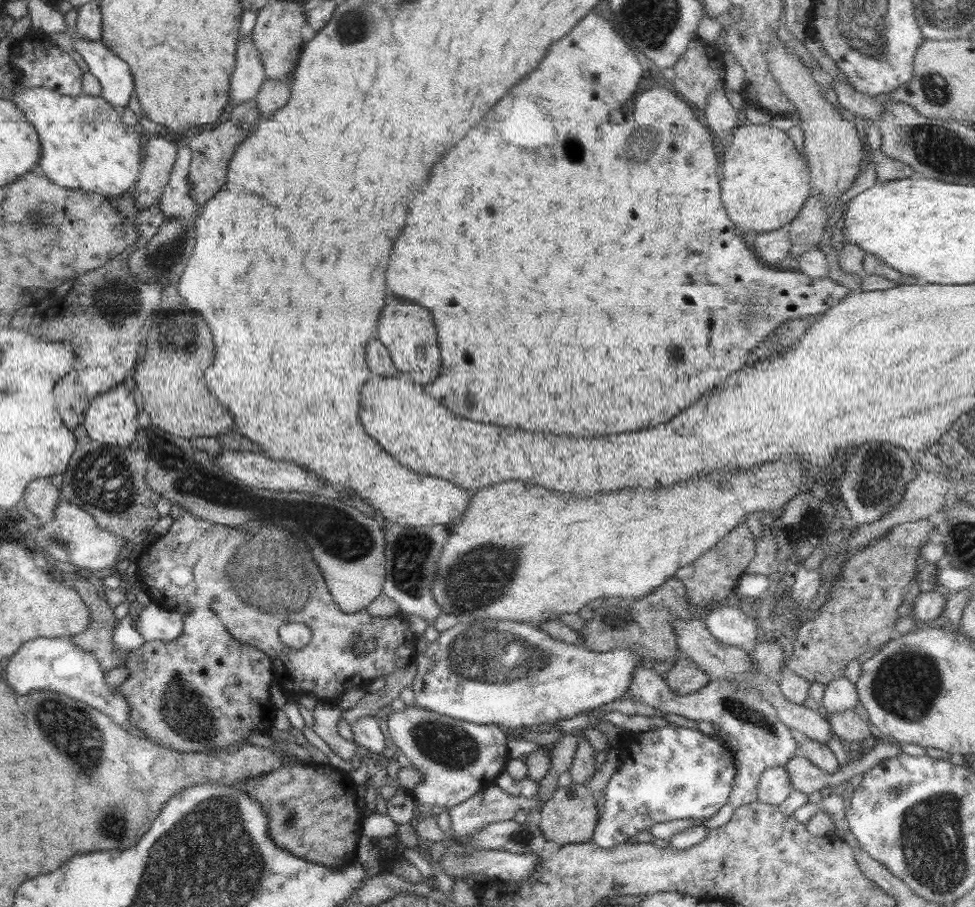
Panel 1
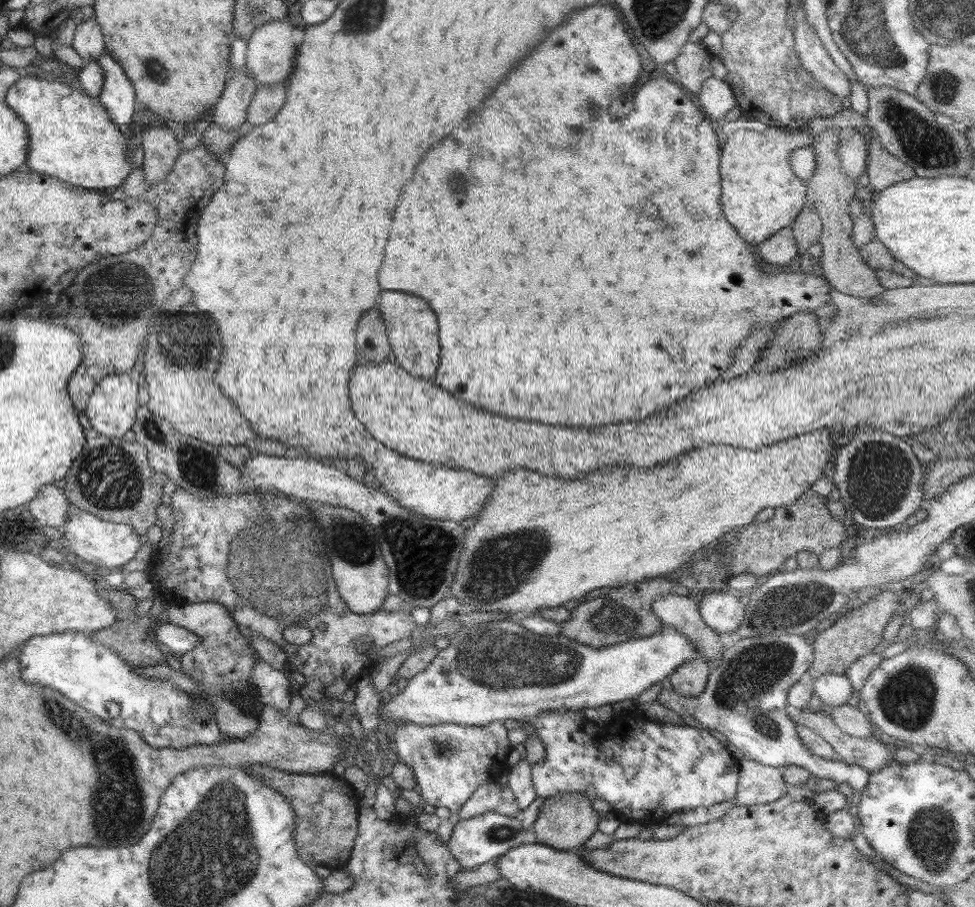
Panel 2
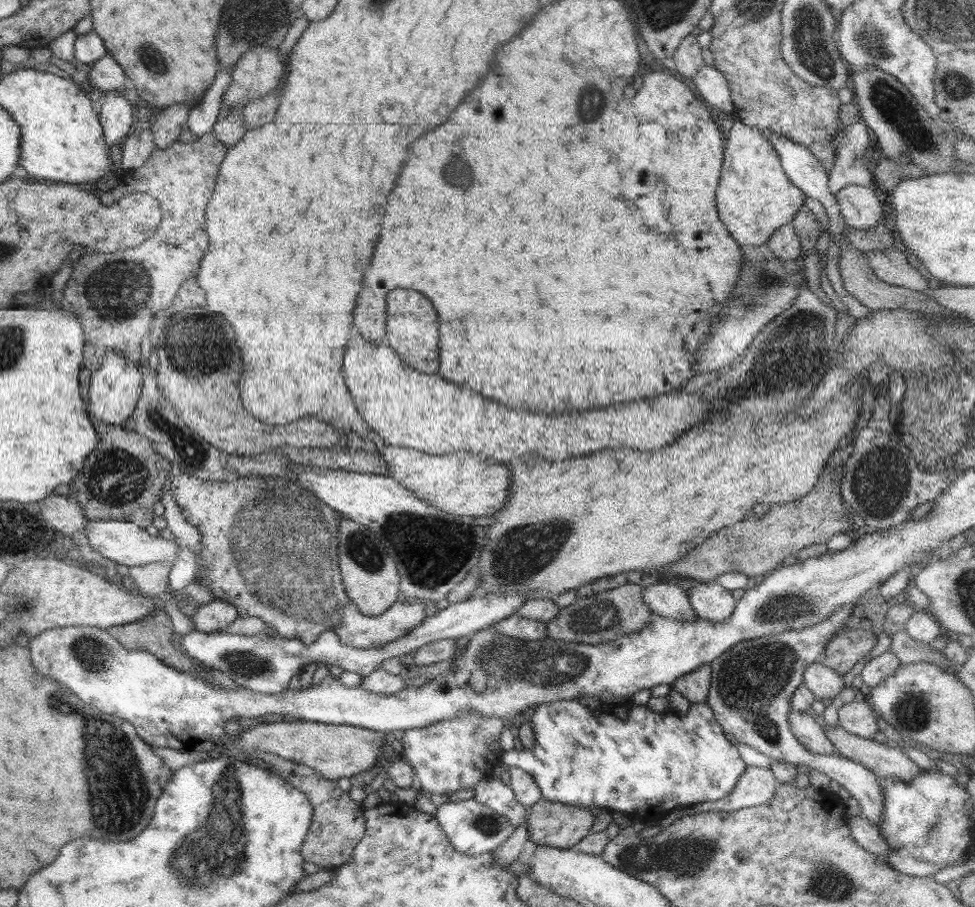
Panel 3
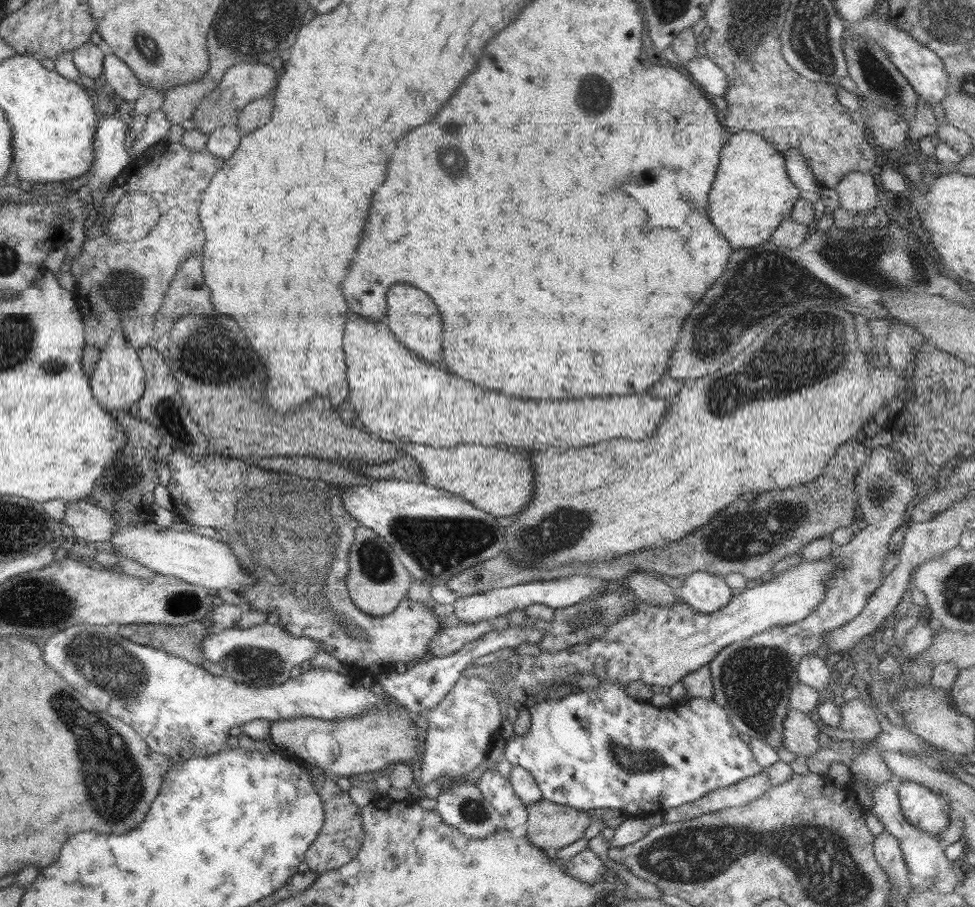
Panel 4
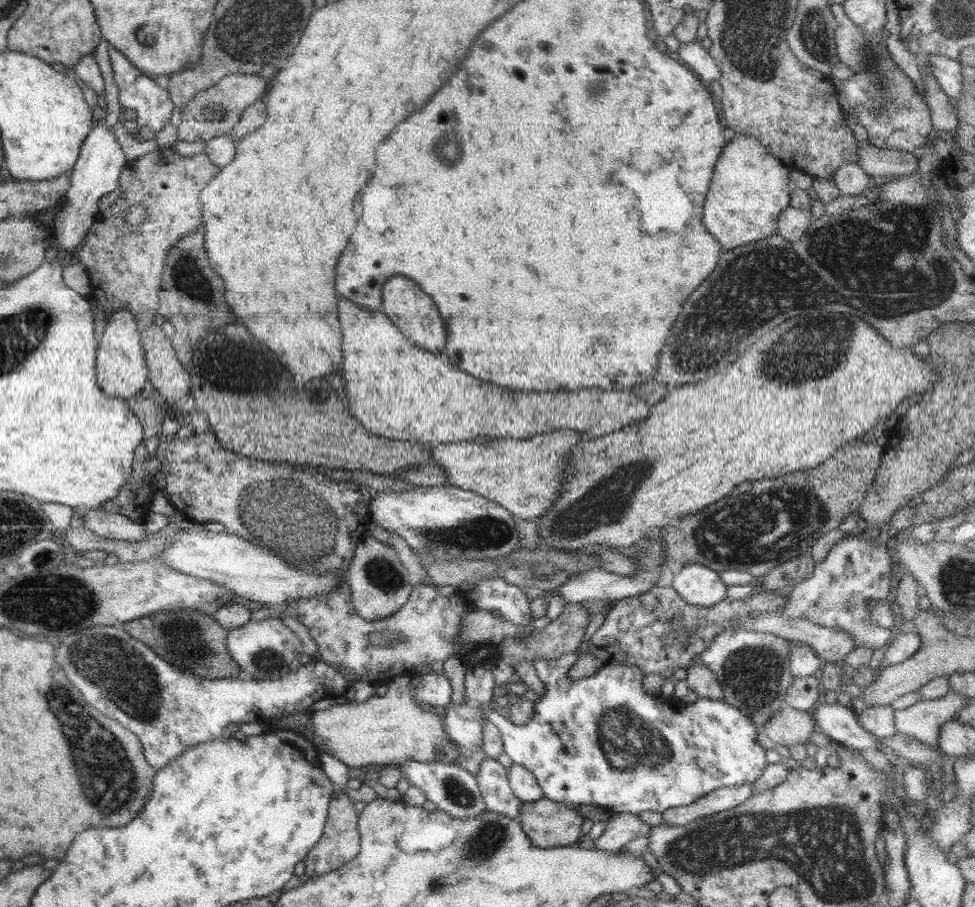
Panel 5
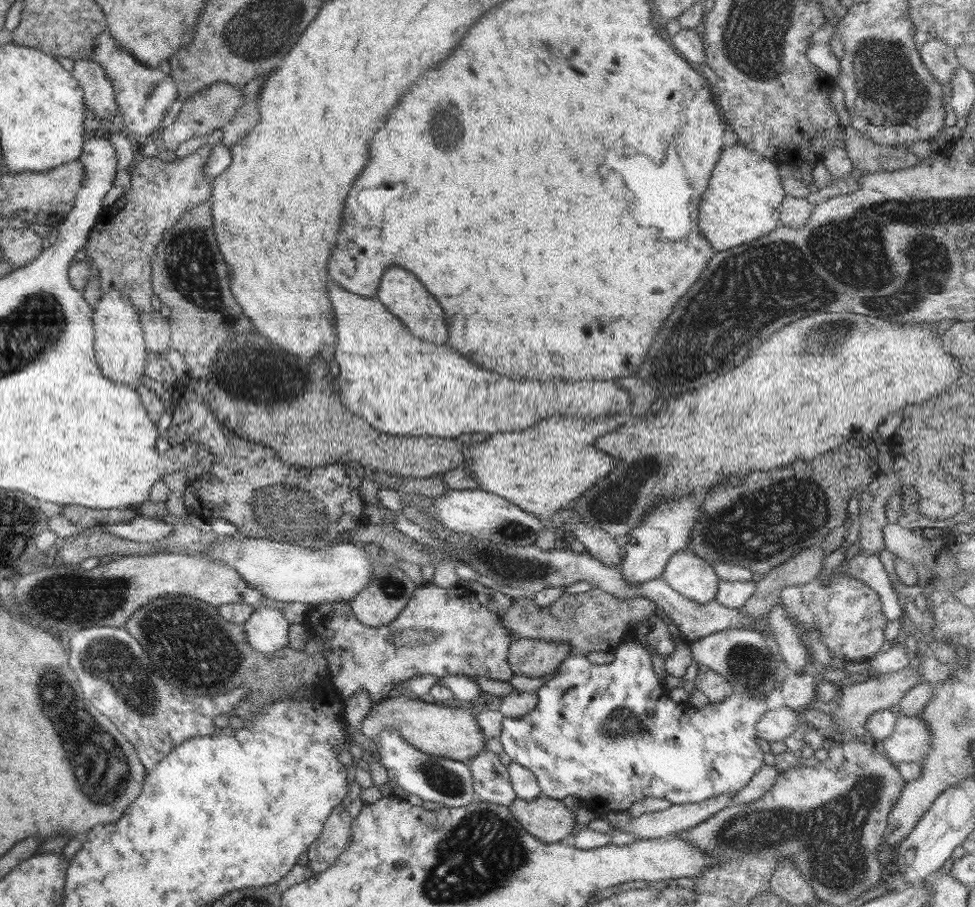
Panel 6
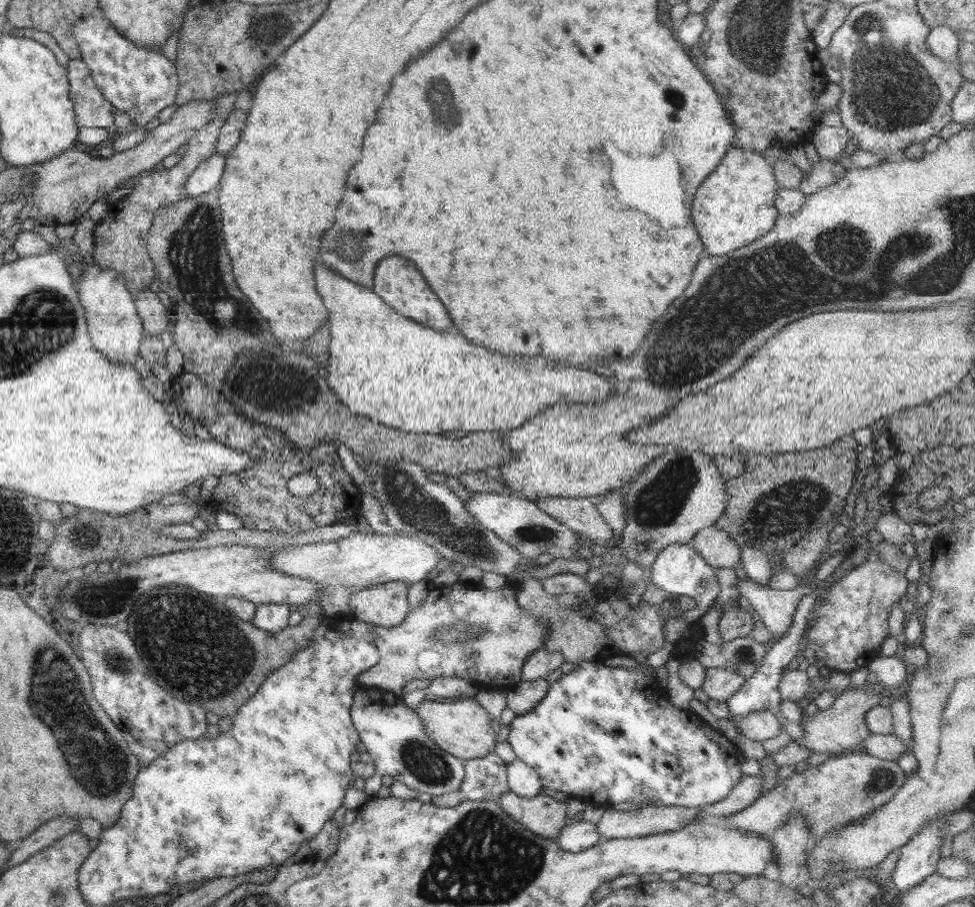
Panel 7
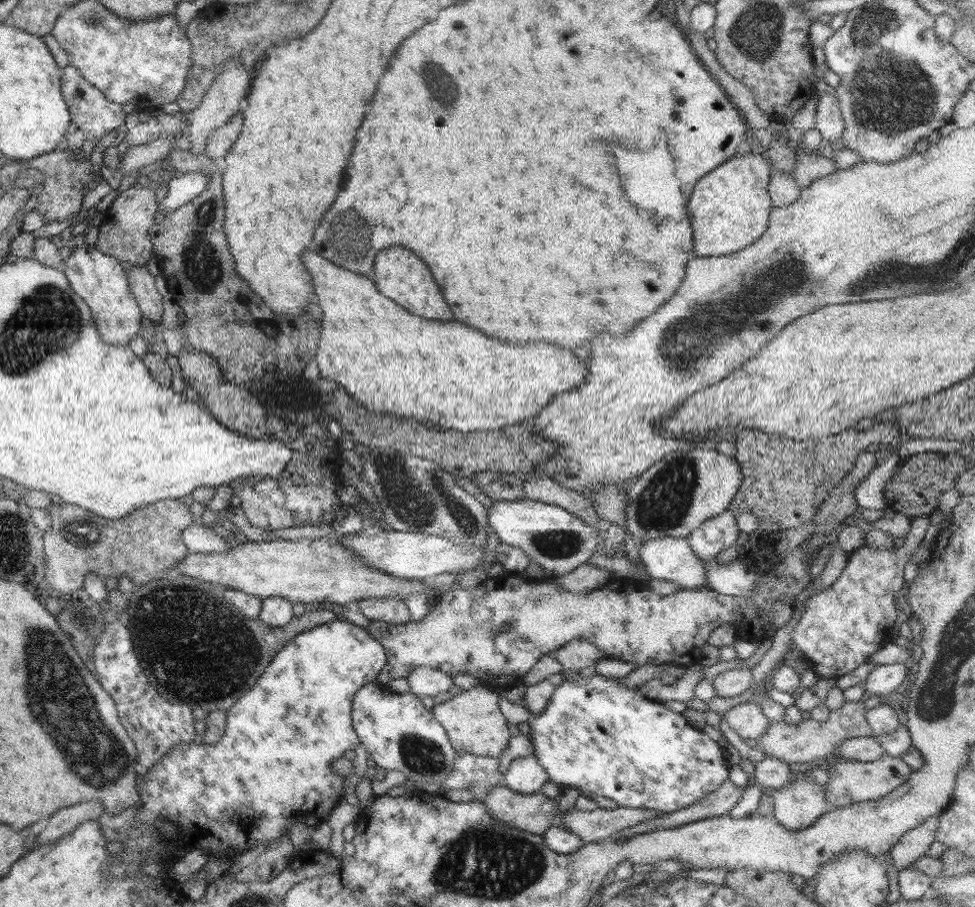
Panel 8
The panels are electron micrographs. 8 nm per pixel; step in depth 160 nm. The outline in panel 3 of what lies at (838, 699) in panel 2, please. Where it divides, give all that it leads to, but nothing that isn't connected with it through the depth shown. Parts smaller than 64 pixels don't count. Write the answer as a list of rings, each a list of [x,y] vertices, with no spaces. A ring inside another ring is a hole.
[[[820,660],[806,667],[802,683],[813,692],[816,699],[826,702],[836,698],[846,686],[842,681],[842,675],[822,664]]]

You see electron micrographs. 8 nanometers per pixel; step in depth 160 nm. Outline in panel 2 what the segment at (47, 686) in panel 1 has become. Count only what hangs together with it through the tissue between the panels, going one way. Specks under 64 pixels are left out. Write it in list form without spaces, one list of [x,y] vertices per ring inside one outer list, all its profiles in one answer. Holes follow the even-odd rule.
[[[77,630],[30,637],[22,646],[20,656],[20,672],[25,682],[50,686],[62,692],[66,698],[74,700],[78,706],[90,710],[98,718],[106,720],[116,728],[129,728],[136,731],[150,746],[164,748],[184,748],[192,745],[213,745],[220,742],[219,726],[214,719],[214,710],[209,702],[194,702],[190,694],[176,688],[171,682],[157,678],[146,678],[137,672],[136,667],[130,666],[118,656],[112,648],[91,639],[89,633]],[[108,702],[117,702],[121,713],[118,717],[110,717],[106,711]]]

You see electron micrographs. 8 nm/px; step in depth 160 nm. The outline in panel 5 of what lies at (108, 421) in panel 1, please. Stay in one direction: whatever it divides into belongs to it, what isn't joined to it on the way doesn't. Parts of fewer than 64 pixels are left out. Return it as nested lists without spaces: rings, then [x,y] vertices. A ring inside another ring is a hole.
[[[123,308],[106,319],[104,333],[97,346],[96,375],[98,387],[104,395],[112,398],[130,399],[142,394],[149,385],[149,369],[145,361],[145,350],[141,333],[134,315]]]

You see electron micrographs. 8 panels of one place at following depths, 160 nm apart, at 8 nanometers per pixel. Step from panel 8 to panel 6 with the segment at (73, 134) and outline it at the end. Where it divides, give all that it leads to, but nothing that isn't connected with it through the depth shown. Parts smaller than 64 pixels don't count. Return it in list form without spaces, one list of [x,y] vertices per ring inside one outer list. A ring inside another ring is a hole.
[[[92,58],[75,61],[71,74],[79,82],[85,106],[96,115],[96,121],[114,119],[119,106],[105,70]]]

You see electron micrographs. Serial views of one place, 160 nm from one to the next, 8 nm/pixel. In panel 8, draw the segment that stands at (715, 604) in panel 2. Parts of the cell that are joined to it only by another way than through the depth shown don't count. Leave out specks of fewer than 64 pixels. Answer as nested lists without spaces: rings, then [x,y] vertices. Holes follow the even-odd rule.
[[[651,538],[638,546],[642,565],[652,578],[667,580],[682,590],[708,585],[705,561],[696,556],[687,538]]]

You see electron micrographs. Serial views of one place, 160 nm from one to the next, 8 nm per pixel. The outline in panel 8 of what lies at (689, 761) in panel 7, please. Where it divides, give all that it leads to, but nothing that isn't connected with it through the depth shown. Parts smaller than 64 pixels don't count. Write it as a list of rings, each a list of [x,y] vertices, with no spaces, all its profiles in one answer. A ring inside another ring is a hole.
[[[574,673],[556,687],[545,709],[529,718],[533,757],[548,773],[549,781],[563,788],[579,788],[602,795],[614,800],[620,807],[666,814],[706,798],[725,780],[729,780],[730,761],[718,742],[710,739],[704,731],[689,725],[682,713],[645,697],[636,688],[622,685],[618,679],[598,673],[583,678]]]

